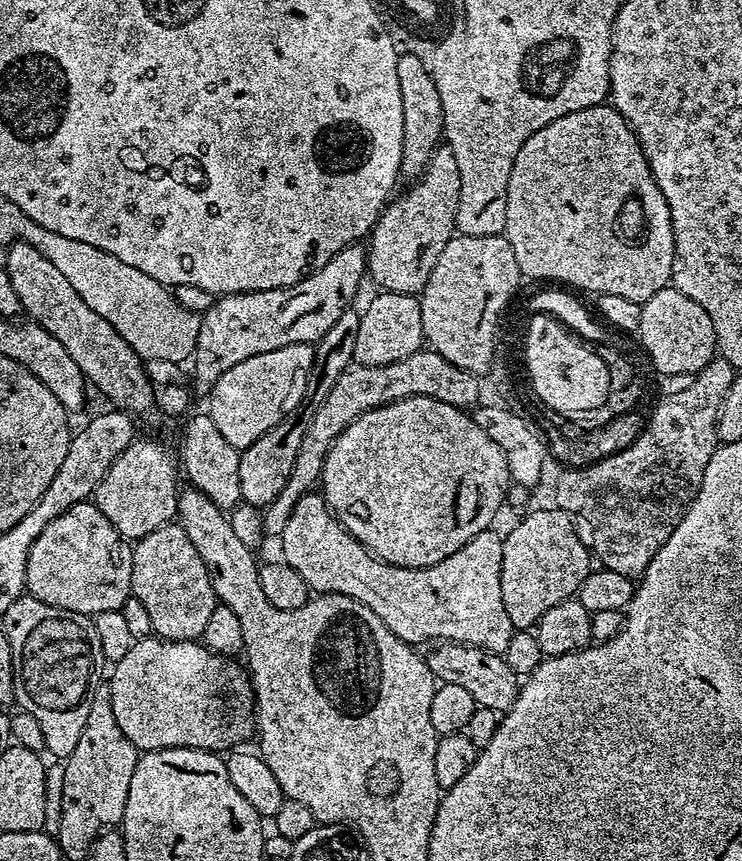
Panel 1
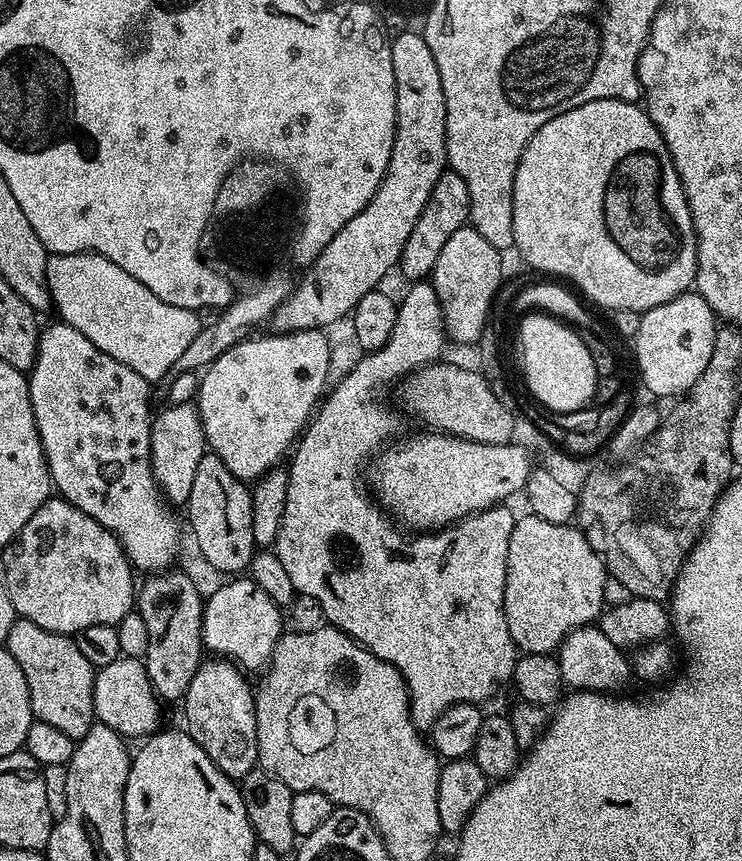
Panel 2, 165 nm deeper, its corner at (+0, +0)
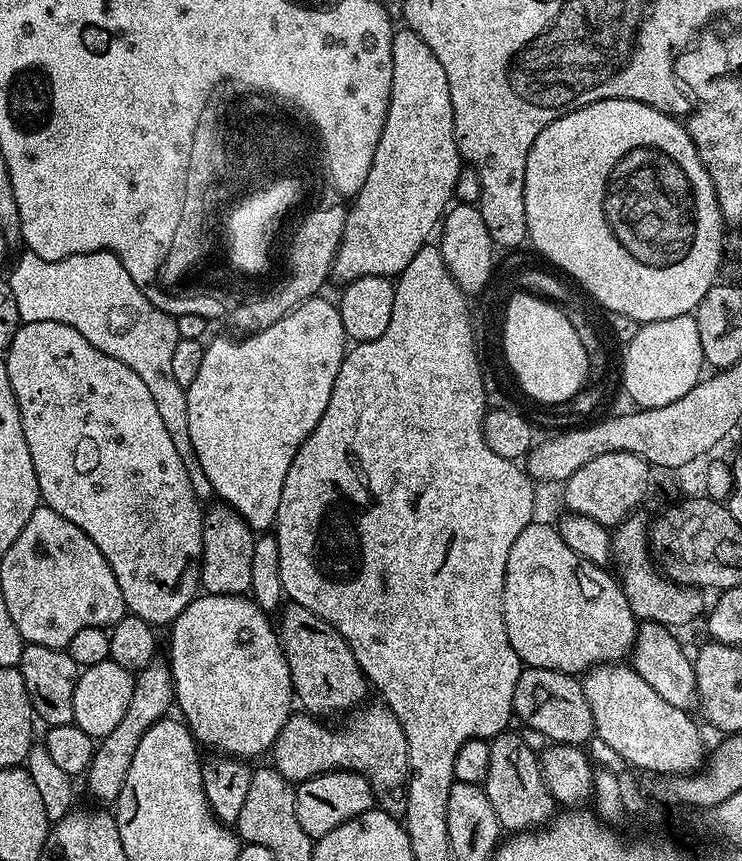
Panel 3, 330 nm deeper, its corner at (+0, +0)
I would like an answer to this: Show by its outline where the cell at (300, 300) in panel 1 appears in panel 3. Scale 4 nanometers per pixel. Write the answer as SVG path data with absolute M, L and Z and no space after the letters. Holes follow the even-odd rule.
M397 27L392 34L392 85L384 133L378 140L378 150L374 150L370 174L366 174L366 182L351 204L354 211L348 216L340 250L332 263L332 276L343 282L367 276L399 276L406 266L410 266L410 258L425 248L431 241L428 239L431 236L433 239L434 233L441 227L456 195L461 167L462 157L456 141L454 106L450 100L446 70L442 70L442 62L434 58L434 50L418 38L413 28Z

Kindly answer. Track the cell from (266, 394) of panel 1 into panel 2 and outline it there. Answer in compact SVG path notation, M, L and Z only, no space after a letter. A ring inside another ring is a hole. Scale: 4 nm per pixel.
M307 328L301 332L271 335L257 335L241 344L235 344L233 348L226 350L226 354L203 369L200 389L196 391L194 401L200 412L204 438L211 455L222 458L222 462L226 462L226 470L230 470L234 478L245 482L255 482L269 468L277 467L283 461L280 459L283 458L284 451L286 456L289 449L297 443L325 395L324 383L328 380L328 367L332 364L332 348L323 331Z

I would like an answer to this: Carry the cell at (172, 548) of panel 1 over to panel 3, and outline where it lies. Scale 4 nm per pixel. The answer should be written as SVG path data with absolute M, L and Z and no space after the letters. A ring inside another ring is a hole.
M153 662L141 672L135 673L134 698L130 698L126 715L122 717L122 722L118 722L118 727L110 730L110 734L102 737L96 745L96 753L86 773L88 792L96 800L119 800L126 774L130 774L130 762L134 762L134 750L138 750L138 742L142 742L142 736L146 734L146 730L150 730L150 726L165 719L171 713L168 711L173 711L176 686L172 680L172 669L167 663L160 663Z

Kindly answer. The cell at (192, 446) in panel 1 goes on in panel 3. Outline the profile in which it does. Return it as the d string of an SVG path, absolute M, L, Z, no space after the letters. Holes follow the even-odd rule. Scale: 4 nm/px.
M208 508L204 517L204 553L200 559L200 588L207 595L243 596L250 589L257 533L233 508Z

